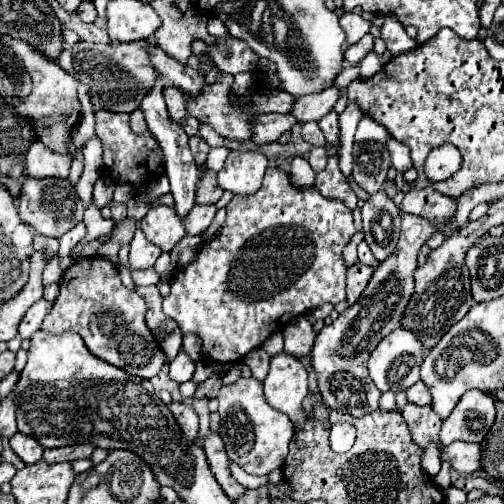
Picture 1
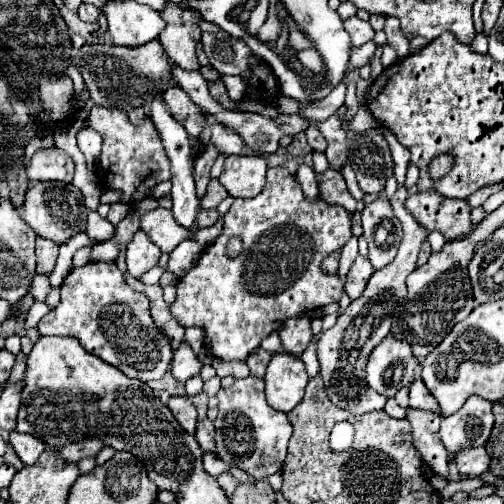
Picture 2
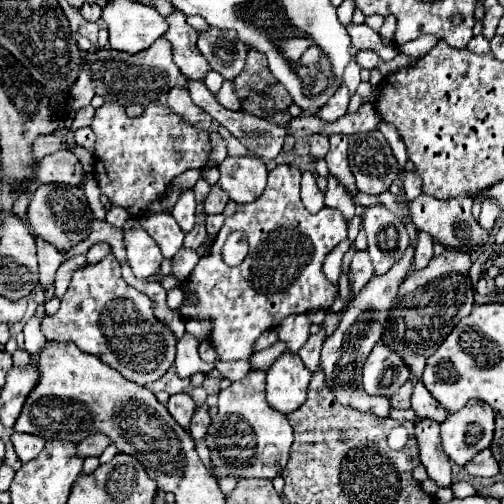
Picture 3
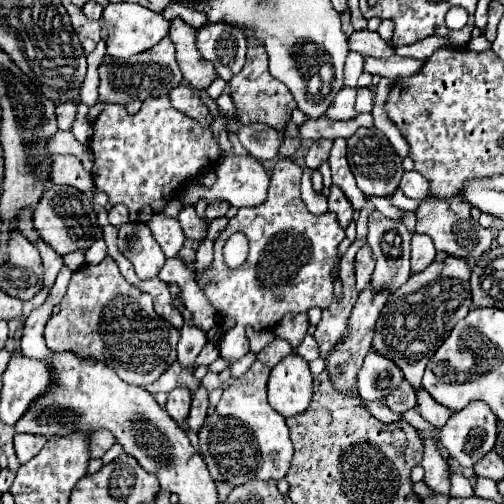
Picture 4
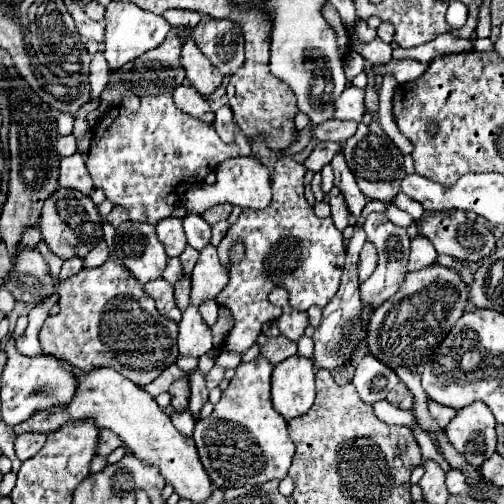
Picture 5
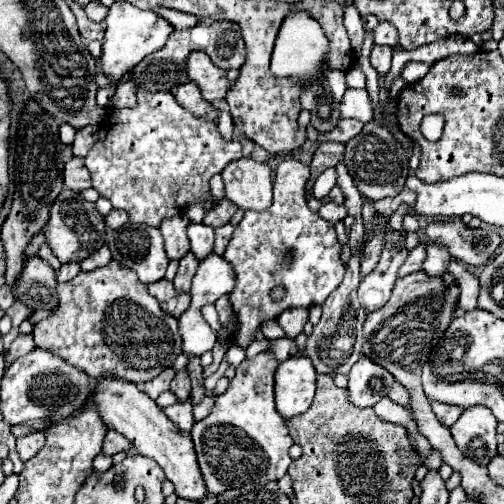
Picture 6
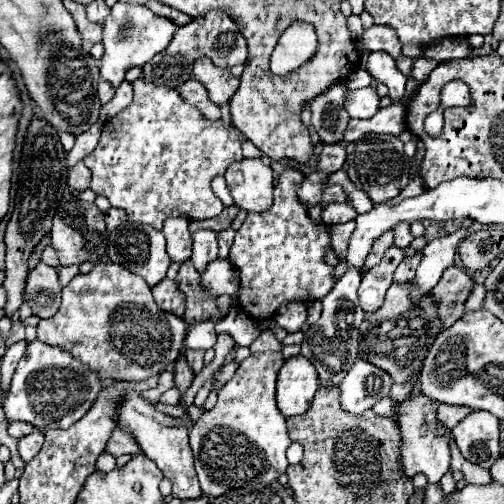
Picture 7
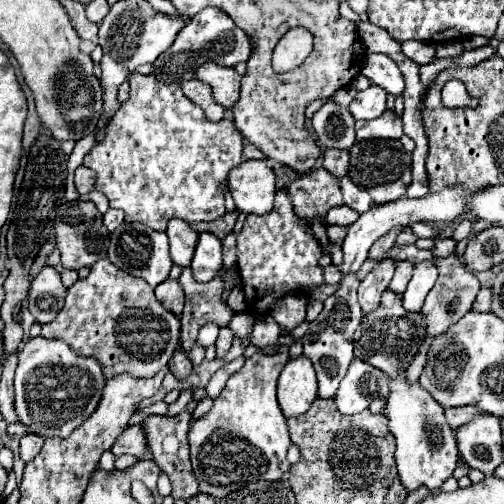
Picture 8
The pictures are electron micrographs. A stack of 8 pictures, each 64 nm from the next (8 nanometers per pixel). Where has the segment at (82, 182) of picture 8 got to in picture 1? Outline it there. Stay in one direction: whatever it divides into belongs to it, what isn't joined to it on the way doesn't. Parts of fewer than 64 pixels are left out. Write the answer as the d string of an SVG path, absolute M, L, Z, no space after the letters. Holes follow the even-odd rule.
M36 140L26 152L26 174L34 178L46 178L46 176L66 178L70 162L72 162L70 156L60 156L48 150L44 144L40 144L40 140Z

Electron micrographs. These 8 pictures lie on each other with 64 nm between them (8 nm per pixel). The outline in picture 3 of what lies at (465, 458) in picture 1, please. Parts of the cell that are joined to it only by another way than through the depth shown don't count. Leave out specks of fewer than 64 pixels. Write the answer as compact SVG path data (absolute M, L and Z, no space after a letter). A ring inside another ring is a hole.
M486 448L478 452L466 466L464 472L470 476L496 476L498 474L498 464L492 458L492 452Z

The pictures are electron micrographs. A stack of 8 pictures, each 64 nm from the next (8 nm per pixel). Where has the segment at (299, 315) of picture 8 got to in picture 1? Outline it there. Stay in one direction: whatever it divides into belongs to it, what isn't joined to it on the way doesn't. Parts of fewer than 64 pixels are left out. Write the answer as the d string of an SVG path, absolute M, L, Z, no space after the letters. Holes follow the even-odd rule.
M298 316L296 320L288 322L284 328L284 352L286 354L296 354L300 360L306 358L312 350L314 344L314 330L306 316Z

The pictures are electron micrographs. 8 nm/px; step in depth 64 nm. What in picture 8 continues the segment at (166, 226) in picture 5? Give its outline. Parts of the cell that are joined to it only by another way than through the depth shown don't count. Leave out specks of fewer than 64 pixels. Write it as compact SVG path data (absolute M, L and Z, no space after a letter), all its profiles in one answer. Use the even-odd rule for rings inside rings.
M172 218L168 222L166 228L168 240L170 240L170 256L174 260L174 264L178 266L190 266L196 242L198 242L198 234L180 218Z

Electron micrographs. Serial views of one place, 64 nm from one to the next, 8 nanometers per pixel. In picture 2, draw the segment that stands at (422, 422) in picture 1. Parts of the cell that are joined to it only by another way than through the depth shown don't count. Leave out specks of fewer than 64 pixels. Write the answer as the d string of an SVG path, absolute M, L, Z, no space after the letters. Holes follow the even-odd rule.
M406 408L406 418L412 426L412 442L422 454L424 464L428 464L436 474L448 476L448 452L440 440L440 416L428 410Z

